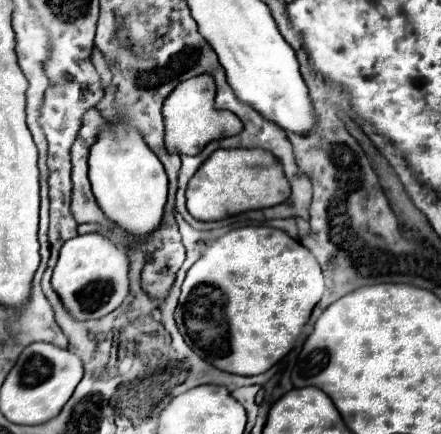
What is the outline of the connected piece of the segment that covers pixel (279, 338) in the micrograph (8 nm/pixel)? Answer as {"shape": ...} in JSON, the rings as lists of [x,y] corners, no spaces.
{"shape":[[[247,226],[215,240],[191,266],[175,320],[197,356],[219,370],[255,376],[289,354],[321,296],[321,266],[305,246],[283,230]]]}

